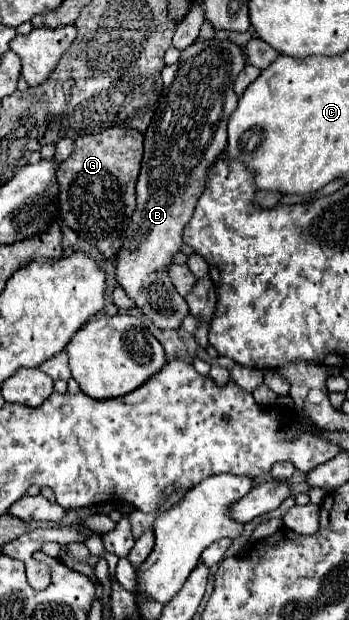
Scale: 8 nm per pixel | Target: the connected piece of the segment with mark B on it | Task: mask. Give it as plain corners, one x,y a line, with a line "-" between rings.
211,38
211,40
197,40
193,42
191,46
187,46
183,52
181,52
181,58
173,64
173,66
165,66
163,72
161,72
161,78
163,78
163,96
159,100
159,110
155,112
153,116
153,122
149,124
147,132
145,132
145,156
143,156
143,166
141,166
141,174
139,174
139,182
137,182
137,210
133,214
133,224
128,224
122,235
123,243
117,252
117,280
119,284
123,286
123,290
135,300
135,304
153,320
155,326
159,328
179,328
183,318
189,314
189,306
187,302
179,296
179,292
175,290
171,278
169,278
169,266
173,264
173,256
177,252
181,252
181,246
183,246
183,228
185,224
191,220
193,216
193,210
195,210
195,204
199,200
199,196
203,194
205,190
205,178
207,178
207,170
213,166
213,162
225,152
225,146
227,146
227,120
231,116
231,112
237,108
237,94
233,92
233,82
237,78
237,74
245,68
247,64
247,54
243,54
243,46
231,42
231,40
217,40
217,38

